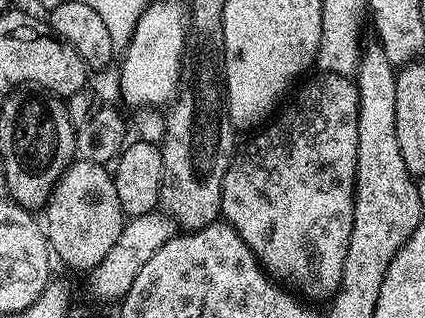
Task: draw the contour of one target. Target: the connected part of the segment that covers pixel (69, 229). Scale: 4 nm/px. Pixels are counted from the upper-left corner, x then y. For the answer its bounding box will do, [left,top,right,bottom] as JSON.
[44,159,124,270]

